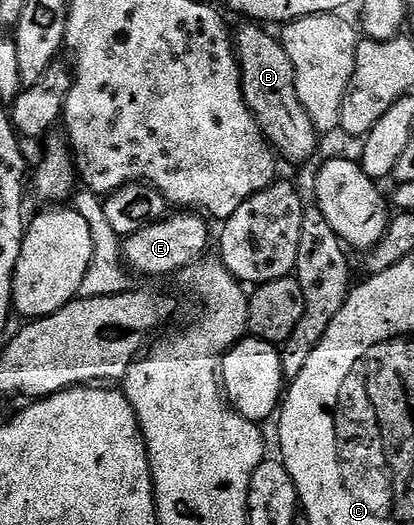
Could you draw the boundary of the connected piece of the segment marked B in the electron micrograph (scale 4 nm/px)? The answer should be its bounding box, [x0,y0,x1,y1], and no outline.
[234,22,321,164]

